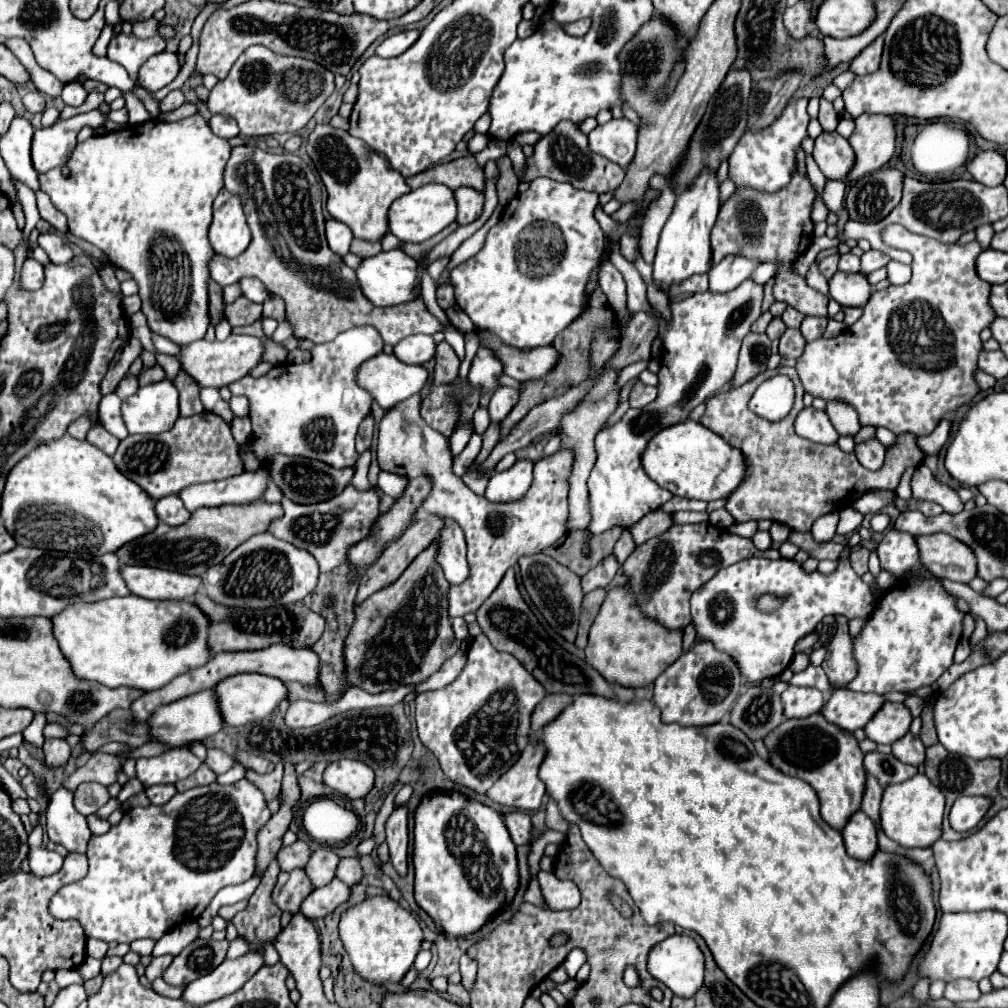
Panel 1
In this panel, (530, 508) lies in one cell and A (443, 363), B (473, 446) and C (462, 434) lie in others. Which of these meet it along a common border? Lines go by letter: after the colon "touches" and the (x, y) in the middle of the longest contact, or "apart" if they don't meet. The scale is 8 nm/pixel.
A: touches (429, 424)
B: touches (454, 471)
C: touches (449, 448)

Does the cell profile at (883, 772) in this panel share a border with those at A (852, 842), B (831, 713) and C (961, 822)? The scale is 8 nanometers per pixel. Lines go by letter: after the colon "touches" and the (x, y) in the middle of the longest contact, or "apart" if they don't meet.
A: apart
B: apart
C: apart

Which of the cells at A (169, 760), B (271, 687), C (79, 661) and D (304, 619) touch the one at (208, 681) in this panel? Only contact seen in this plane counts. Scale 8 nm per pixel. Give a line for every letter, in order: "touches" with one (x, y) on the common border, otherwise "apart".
A: apart
B: touches (249, 672)
C: touches (180, 674)
D: touches (262, 649)

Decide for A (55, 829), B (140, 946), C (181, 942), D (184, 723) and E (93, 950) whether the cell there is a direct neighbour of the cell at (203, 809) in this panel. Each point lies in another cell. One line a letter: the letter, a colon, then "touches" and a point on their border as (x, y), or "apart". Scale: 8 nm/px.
A: touches (87, 844)
B: touches (143, 938)
C: touches (175, 927)
D: apart
E: touches (98, 939)

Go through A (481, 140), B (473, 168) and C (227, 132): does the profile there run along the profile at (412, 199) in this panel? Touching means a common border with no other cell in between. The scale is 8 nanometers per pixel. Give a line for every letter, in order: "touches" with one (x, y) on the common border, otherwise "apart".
A: apart
B: touches (435, 183)
C: apart

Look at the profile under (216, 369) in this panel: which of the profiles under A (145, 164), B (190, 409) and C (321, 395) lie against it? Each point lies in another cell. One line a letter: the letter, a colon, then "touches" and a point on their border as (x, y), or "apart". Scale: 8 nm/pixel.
A: touches (191, 342)
B: touches (190, 378)
C: touches (238, 379)

